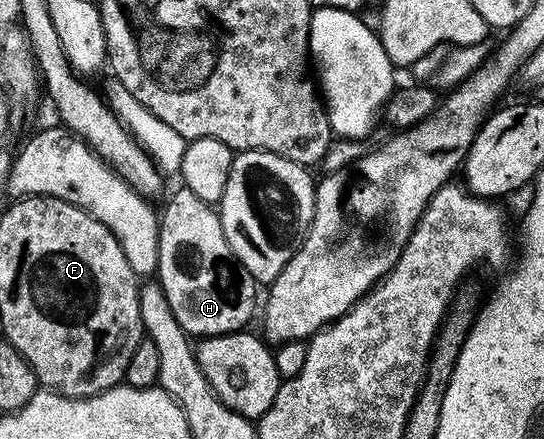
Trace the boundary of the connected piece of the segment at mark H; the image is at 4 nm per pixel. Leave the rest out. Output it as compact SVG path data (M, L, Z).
M178 188L169 198L169 203L159 214L159 264L155 275L167 296L167 304L171 304L171 312L175 320L179 320L185 333L201 338L213 338L217 334L235 334L246 329L253 309L258 309L259 284L243 268L241 261L233 255L227 244L227 236L223 236L223 224L218 211L210 203L199 200L195 192Z

